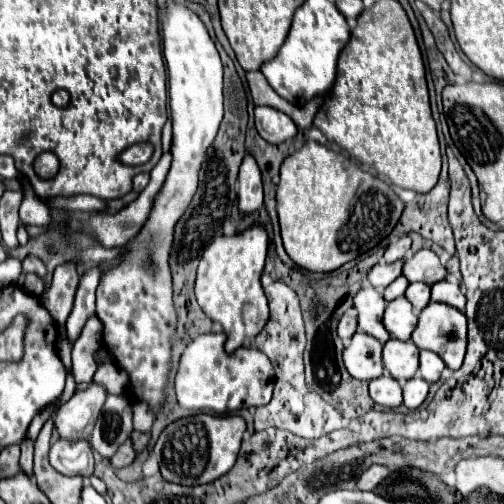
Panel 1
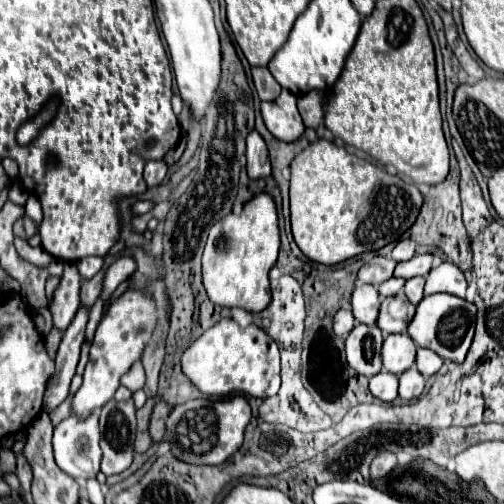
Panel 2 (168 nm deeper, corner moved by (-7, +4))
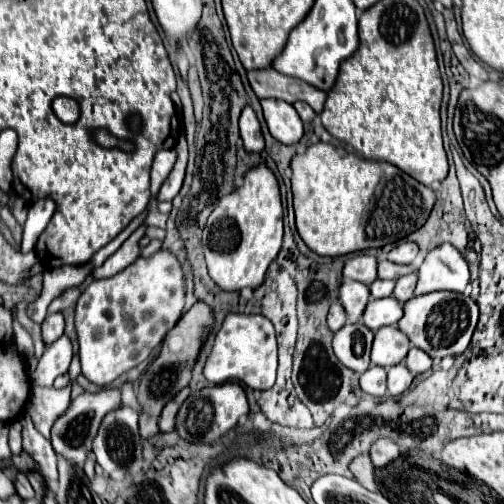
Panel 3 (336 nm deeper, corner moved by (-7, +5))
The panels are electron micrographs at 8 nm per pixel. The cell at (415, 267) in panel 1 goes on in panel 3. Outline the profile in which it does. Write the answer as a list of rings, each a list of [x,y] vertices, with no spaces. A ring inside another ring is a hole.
[[[379,257],[377,263],[379,263],[379,267],[377,267],[377,279],[399,279],[401,275],[407,275],[407,273],[413,271],[413,267],[391,263],[385,257]]]

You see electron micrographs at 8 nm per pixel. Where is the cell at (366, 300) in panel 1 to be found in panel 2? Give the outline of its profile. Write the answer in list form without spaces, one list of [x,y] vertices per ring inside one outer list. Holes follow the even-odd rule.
[[[357,284],[351,298],[351,310],[357,322],[375,326],[375,316],[379,316],[379,292],[371,284]]]

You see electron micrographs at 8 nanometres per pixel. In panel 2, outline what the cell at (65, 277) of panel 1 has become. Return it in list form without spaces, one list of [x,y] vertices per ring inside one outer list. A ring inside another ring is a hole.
[[[65,262],[65,270],[61,276],[61,282],[57,290],[53,292],[53,298],[49,302],[49,312],[53,316],[53,326],[59,330],[65,330],[73,316],[77,314],[81,306],[81,274],[73,262]]]

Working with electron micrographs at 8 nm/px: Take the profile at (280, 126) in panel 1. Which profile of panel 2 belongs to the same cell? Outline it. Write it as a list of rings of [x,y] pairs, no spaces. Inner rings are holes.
[[[283,90],[277,100],[261,102],[261,114],[267,130],[283,142],[295,142],[305,130],[295,100],[295,94]]]

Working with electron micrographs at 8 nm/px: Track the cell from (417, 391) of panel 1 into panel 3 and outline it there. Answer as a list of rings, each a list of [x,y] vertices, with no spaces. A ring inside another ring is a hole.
[[[399,363],[387,369],[387,393],[389,395],[399,397],[401,393],[409,389],[411,383],[413,383],[413,375],[407,371],[405,363]]]

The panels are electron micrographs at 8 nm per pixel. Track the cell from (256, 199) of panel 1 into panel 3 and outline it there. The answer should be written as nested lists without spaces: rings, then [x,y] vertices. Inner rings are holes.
[[[251,105],[243,107],[241,117],[239,117],[239,131],[241,131],[241,139],[245,143],[247,151],[263,151],[263,135],[261,135],[261,127],[259,121],[255,117],[255,111]]]

